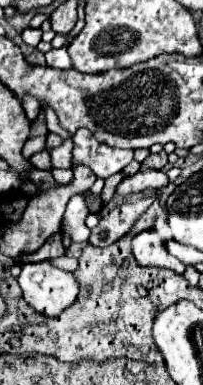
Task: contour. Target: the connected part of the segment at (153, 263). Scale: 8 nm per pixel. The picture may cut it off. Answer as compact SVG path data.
M142 231L132 239L132 255L142 267L158 267L170 269L178 275L184 275L186 265L172 257L156 231Z

